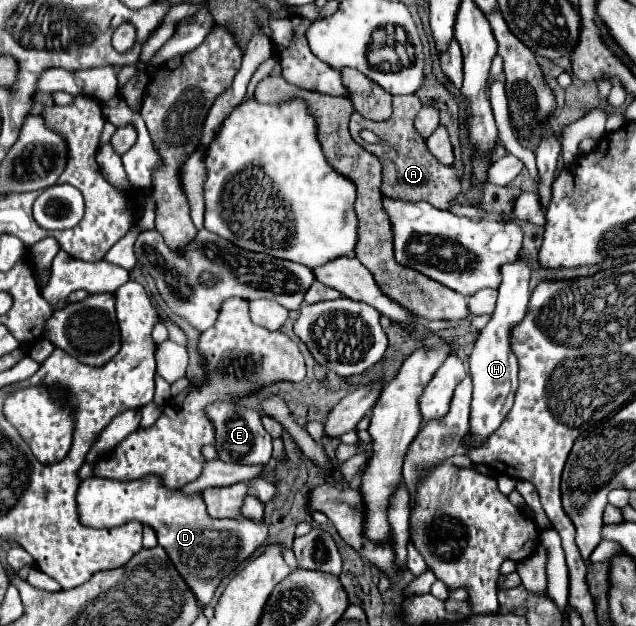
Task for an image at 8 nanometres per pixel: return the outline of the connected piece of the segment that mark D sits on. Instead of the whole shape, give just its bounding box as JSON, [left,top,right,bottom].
[77,476,267,608]

